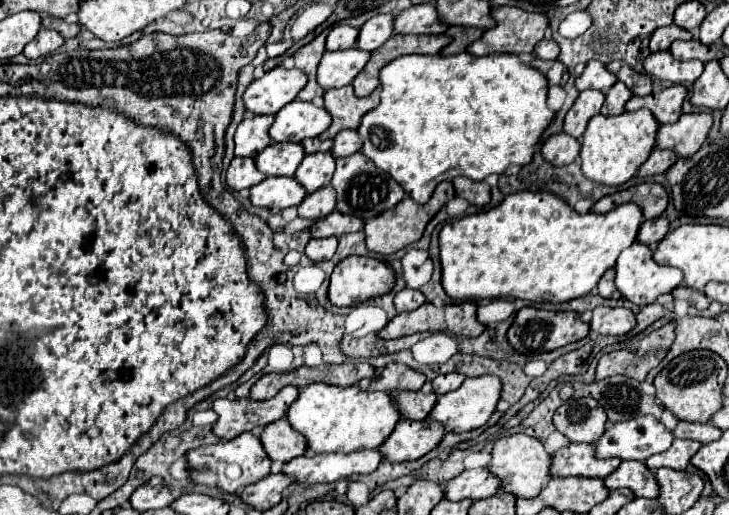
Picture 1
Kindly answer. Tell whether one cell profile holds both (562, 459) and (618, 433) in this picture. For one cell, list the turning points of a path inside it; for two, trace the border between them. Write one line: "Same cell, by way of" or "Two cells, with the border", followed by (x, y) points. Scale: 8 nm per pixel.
Two cells, with the border (594, 445), (594, 455), (596, 459), (616, 458), (621, 459), (622, 461)

